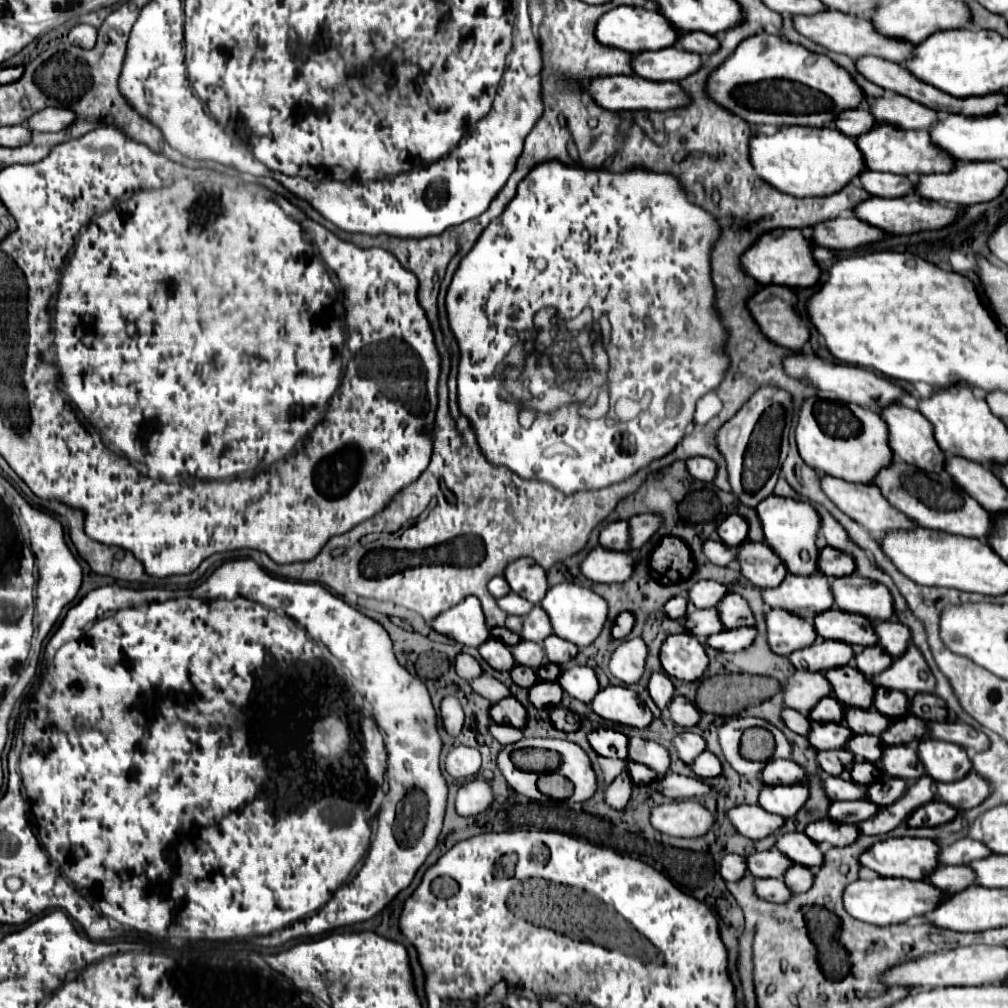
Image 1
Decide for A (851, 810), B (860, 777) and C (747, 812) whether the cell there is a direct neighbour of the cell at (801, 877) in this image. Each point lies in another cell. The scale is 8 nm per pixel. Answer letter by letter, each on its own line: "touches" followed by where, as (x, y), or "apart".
A: apart
B: apart
C: apart

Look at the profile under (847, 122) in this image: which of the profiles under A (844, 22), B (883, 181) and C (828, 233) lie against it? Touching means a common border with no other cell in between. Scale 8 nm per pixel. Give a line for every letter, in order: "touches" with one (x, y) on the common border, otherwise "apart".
A: apart
B: apart
C: apart

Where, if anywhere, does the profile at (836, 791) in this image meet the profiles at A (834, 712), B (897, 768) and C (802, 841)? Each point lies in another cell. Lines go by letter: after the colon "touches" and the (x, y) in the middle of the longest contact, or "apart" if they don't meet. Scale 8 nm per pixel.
A: apart
B: apart
C: apart

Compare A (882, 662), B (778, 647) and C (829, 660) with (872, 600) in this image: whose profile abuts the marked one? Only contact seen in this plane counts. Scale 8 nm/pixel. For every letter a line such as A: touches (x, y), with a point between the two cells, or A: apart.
A: apart
B: apart
C: apart

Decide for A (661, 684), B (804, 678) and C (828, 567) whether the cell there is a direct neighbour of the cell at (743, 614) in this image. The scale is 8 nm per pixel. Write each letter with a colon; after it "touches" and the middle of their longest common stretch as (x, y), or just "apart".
A: apart
B: apart
C: apart

